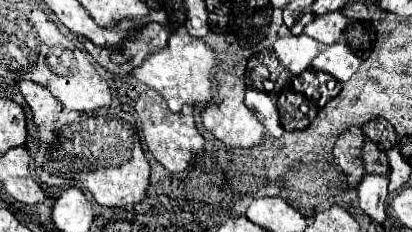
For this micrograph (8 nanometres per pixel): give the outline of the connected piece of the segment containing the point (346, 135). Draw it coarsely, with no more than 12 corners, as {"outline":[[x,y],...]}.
{"outline":[[349,128],[333,148],[351,188],[365,176],[361,128]]}

